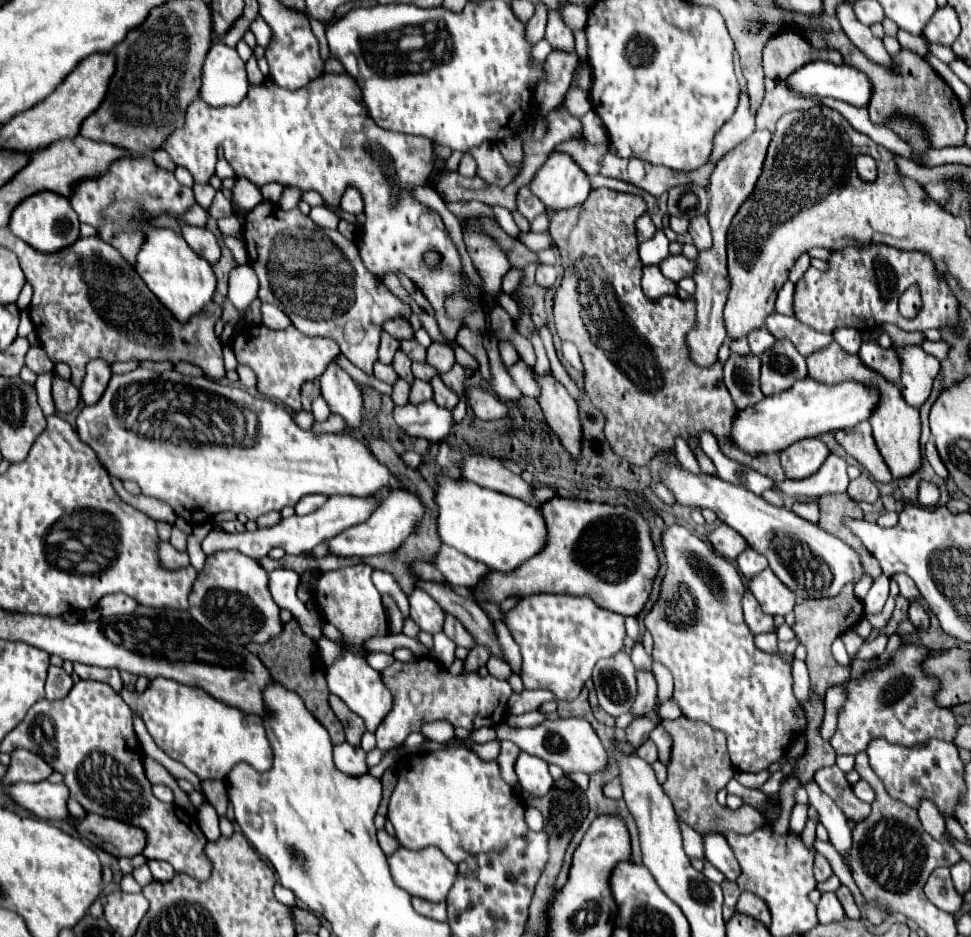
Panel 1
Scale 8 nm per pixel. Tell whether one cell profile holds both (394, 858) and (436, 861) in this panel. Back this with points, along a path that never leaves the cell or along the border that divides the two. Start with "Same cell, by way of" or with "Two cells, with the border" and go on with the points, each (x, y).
Same cell, by way of (414, 877), (435, 860)

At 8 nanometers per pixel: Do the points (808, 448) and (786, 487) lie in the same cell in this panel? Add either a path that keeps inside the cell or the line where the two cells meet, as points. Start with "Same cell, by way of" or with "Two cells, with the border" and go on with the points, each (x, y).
Two cells, with the border (786, 478), (799, 480), (806, 479), (807, 477), (814, 475), (821, 468), (821, 465), (823, 465), (825, 459), (827, 459), (832, 450)

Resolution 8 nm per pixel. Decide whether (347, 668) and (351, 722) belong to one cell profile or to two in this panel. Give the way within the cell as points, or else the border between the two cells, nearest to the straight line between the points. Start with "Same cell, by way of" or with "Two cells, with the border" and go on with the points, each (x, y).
Two cells, with the border (330, 694), (339, 697), (353, 713), (356, 713), (363, 719), (366, 732)

